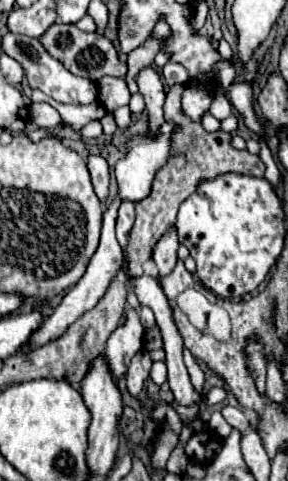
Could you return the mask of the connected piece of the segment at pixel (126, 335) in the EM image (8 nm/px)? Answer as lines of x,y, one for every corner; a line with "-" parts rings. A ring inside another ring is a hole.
135,309
123,313
123,323
109,335
105,345
105,355
111,365
113,377
119,379
127,373
131,357
143,347
143,327

